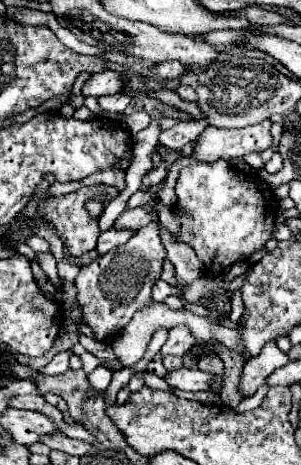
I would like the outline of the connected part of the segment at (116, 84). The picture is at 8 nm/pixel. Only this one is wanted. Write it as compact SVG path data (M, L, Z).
M106 70L106 72L98 72L92 74L90 80L82 86L82 94L84 96L110 96L116 92L124 92L124 76L120 76L120 72L114 70Z

